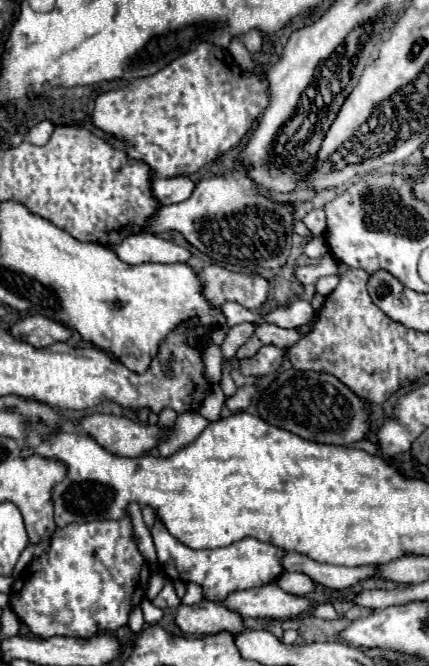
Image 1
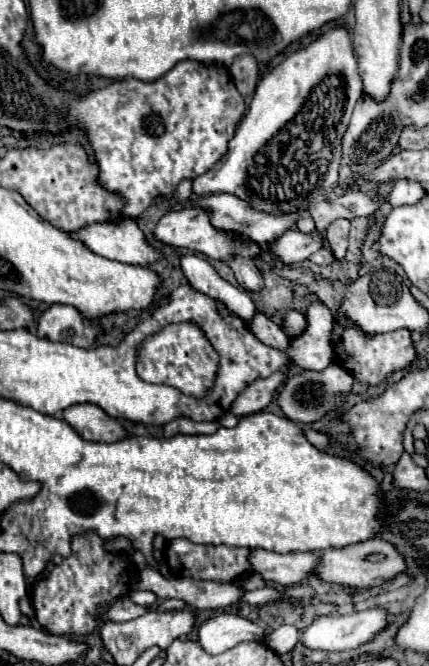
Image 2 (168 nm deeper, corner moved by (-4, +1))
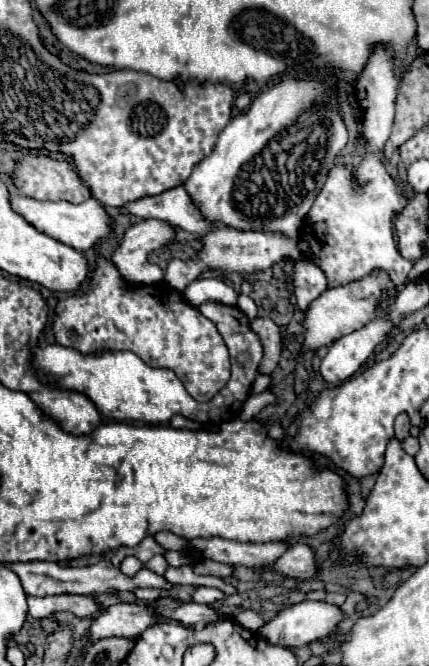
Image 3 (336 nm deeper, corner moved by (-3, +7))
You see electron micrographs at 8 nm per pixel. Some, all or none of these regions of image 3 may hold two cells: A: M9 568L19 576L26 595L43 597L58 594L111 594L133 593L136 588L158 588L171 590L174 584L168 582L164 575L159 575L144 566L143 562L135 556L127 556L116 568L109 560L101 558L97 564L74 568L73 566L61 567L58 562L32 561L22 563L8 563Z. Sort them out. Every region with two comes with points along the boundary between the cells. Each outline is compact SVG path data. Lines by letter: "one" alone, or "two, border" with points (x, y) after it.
A: two, border (143, 564), (132, 575), (127, 575), (118, 569)

